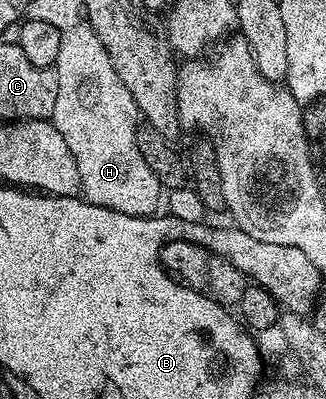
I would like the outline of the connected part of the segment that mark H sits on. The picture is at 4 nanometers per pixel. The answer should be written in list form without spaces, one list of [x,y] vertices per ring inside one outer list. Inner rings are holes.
[[[87,22],[62,31],[61,48],[58,49],[58,61],[54,70],[58,77],[58,94],[50,121],[56,126],[58,133],[62,133],[62,141],[66,141],[66,149],[70,149],[78,165],[83,198],[94,205],[114,209],[118,213],[155,216],[156,206],[159,203],[161,206],[162,203],[162,188],[158,177],[150,173],[150,165],[142,161],[142,153],[138,153],[136,128],[142,123],[140,110],[138,105],[134,105],[134,97],[130,97],[130,89],[126,89],[126,85],[119,80],[118,73],[110,62],[109,54]]]

